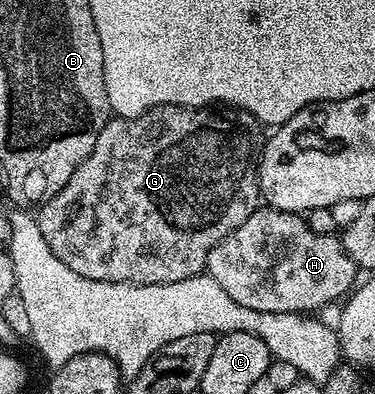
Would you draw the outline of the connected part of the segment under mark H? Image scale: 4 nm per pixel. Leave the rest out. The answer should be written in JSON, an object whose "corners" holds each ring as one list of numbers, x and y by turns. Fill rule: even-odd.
{"corners":[[261,207,252,212,250,219,246,219,242,227,223,237,208,252,206,273,216,280,218,287,222,287,226,295,230,295,230,299,234,299,234,303,242,303,242,307,254,307,254,311,308,315,316,311,312,309,320,309,331,301,339,302,347,298,357,284,358,266,345,252,341,240,330,233,318,235,301,214]]}

